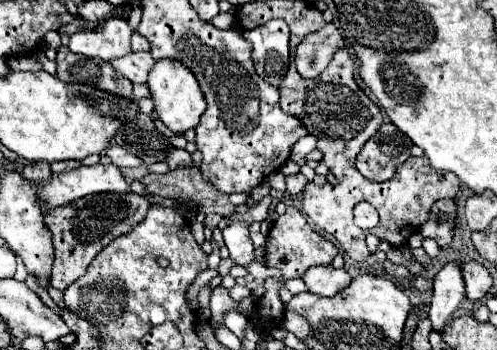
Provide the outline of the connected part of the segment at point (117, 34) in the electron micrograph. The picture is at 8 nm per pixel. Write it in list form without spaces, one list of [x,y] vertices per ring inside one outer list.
[[[108,19],[100,31],[78,31],[70,37],[68,49],[86,57],[100,57],[104,61],[112,61],[128,55],[132,29],[124,19]]]

